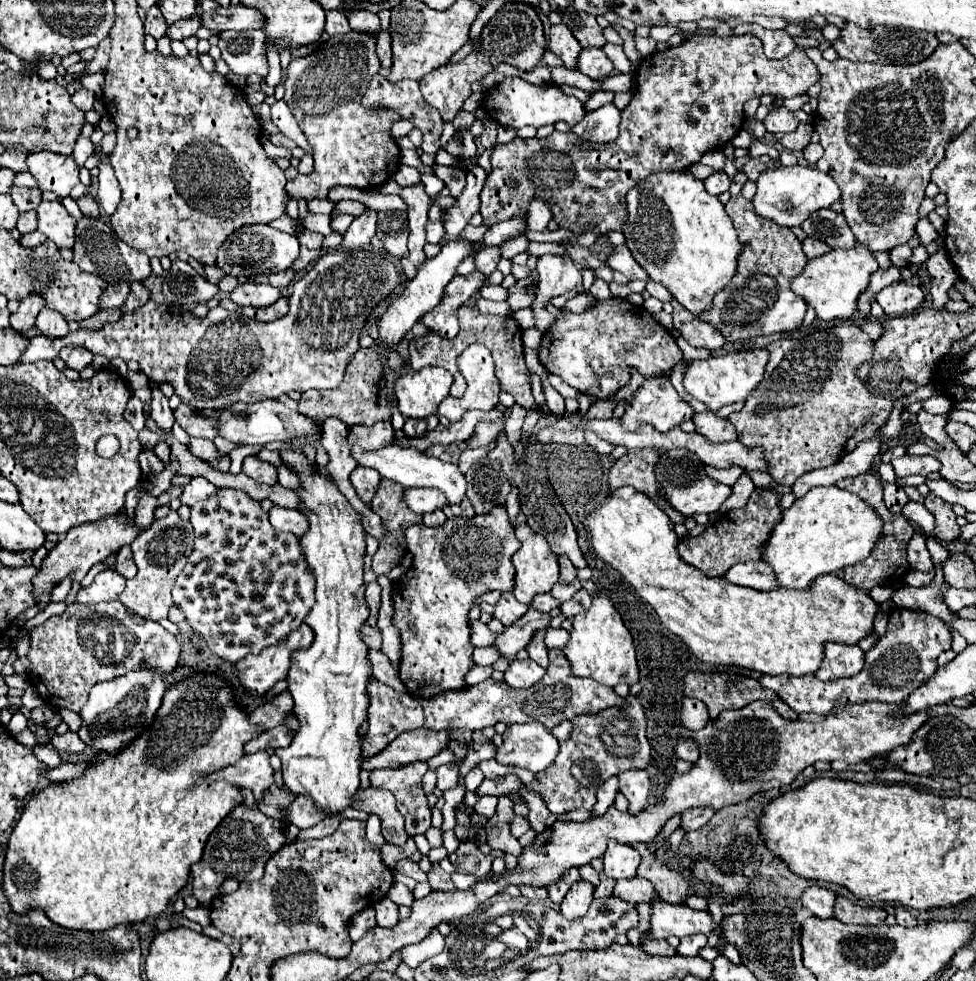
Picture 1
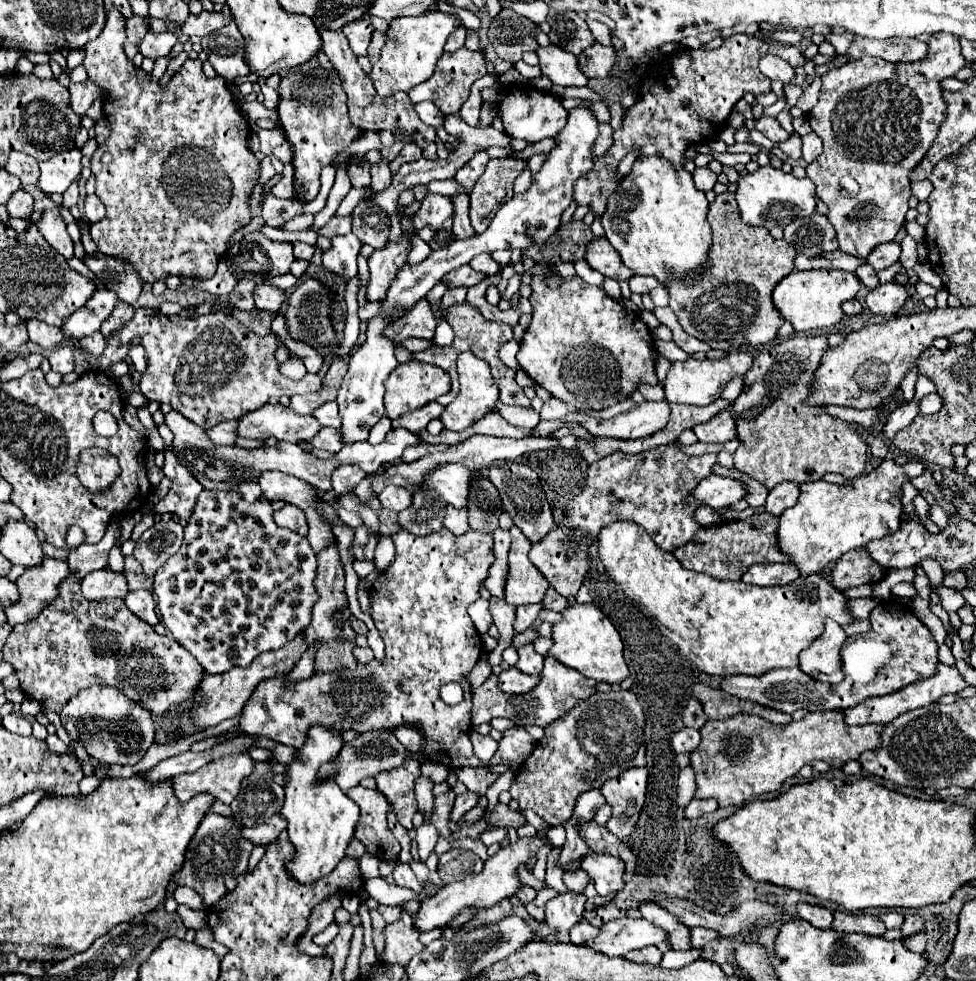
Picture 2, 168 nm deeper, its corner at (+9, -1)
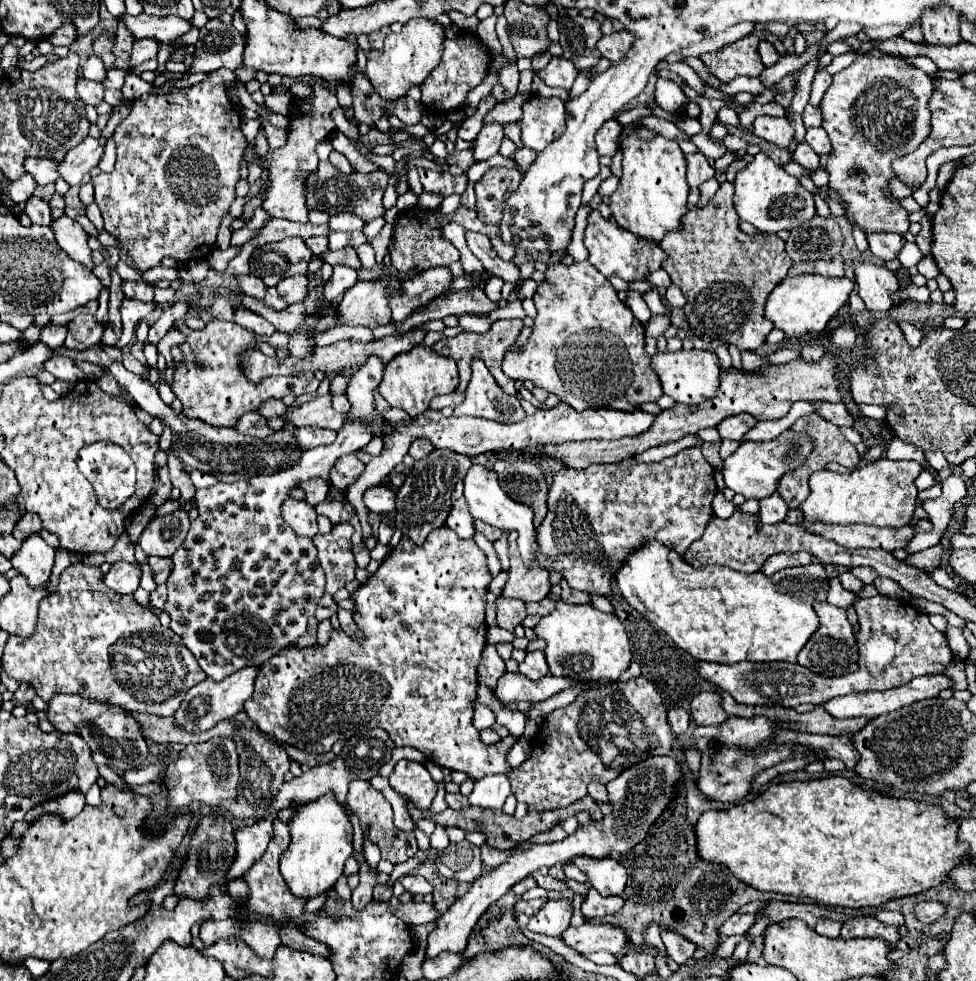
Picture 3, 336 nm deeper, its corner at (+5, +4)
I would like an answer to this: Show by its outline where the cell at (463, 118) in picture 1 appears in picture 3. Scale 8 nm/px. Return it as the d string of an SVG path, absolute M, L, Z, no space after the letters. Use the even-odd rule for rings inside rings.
M615 119L605 121L605 125L597 131L597 137L595 137L599 155L609 155L609 157L611 157L611 155L617 151L621 131L623 131L623 127L621 127Z

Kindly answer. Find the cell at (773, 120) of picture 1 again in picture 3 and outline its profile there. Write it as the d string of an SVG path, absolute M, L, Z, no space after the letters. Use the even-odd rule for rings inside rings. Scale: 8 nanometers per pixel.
M771 115L757 117L753 123L753 133L779 147L787 147L795 135L787 117L771 117Z

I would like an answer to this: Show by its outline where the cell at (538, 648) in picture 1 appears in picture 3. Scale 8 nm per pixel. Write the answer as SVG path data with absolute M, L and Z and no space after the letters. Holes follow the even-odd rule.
M543 651L527 653L525 661L519 663L519 673L523 673L529 679L541 679L543 675L547 675L549 673L549 665L545 661L545 653Z

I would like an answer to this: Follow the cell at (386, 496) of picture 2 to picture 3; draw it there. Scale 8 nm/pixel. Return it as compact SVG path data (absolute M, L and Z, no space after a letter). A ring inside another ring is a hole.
M373 487L373 489L367 489L365 495L363 495L363 501L365 505L369 507L369 511L373 513L389 513L389 511L395 511L395 491L393 489L387 489L387 487Z

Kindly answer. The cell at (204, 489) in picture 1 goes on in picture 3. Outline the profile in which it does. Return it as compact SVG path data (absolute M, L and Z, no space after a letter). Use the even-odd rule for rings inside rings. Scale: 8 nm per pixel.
M191 471L189 473L189 477L191 477L191 483L193 483L193 487L195 489L203 489L203 487L211 487L211 485L215 485L217 483L217 479L213 477L213 475L207 475L207 473L201 473L201 471Z

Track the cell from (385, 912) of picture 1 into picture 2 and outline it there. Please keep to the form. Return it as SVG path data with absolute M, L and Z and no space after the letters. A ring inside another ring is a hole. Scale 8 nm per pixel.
M379 906L377 910L379 910L381 916L385 918L385 922L395 922L395 920L399 920L401 914L403 914L403 910L401 910L399 906Z

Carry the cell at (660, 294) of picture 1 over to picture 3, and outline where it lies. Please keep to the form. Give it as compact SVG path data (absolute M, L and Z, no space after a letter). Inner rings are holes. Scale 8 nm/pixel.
M675 285L667 287L665 299L667 299L667 303L669 303L669 305L673 305L673 307L683 307L683 305L685 305L685 295L683 295L683 293L681 293L681 289L677 289Z

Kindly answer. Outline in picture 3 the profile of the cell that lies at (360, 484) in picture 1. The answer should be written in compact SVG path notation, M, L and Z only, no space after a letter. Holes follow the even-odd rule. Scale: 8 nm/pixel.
M345 455L341 457L341 461L337 461L337 465L331 469L329 481L333 487L337 487L339 491L345 491L349 485L353 485L359 475L365 471L365 463L361 463L355 455Z

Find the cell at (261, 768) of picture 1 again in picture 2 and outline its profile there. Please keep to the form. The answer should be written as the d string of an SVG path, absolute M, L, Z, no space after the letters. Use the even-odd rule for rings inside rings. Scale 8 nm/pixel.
M241 752L217 758L195 772L173 776L171 784L175 796L181 802L191 800L195 794L207 792L213 798L221 800L223 804L229 804L239 794L241 778L249 776L251 772L253 772L253 760L249 754Z

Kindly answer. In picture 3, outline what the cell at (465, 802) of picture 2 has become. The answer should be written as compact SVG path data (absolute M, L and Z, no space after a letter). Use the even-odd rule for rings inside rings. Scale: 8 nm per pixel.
M447 793L445 795L445 801L449 803L449 807L451 809L457 809L457 811L465 811L465 809L469 809L471 807L471 803L469 803L469 797L465 797L465 795L461 795L461 793Z

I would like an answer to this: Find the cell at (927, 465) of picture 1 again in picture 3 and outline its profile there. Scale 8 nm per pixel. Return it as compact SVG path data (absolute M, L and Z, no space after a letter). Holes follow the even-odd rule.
M877 459L857 467L847 475L839 475L835 471L817 471L809 477L809 497L801 503L799 511L803 513L803 525L809 523L825 523L825 525L875 525L899 529L901 525L909 525L915 513L915 477L923 471L923 467L915 461L891 461Z

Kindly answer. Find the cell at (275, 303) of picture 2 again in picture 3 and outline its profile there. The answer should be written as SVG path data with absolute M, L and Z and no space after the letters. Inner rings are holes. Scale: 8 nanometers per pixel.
M293 275L293 277L285 277L283 281L279 281L275 289L283 301L299 303L307 297L307 283L309 279L305 275Z

